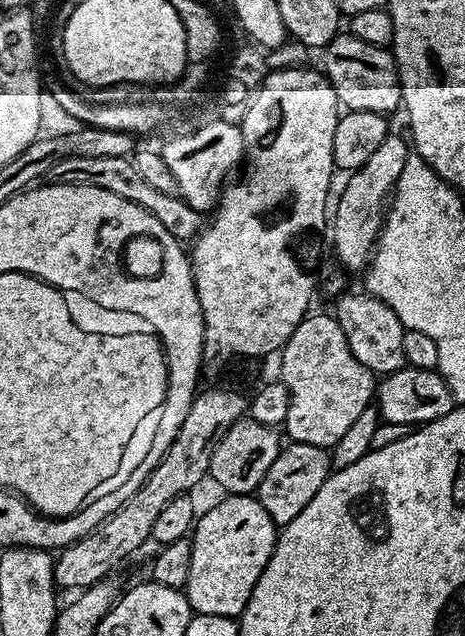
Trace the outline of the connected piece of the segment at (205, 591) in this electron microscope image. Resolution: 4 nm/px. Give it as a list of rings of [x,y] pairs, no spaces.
[[[251,494],[228,495],[221,503],[214,504],[205,515],[203,512],[197,518],[190,535],[192,556],[186,594],[193,612],[197,615],[230,615],[233,617],[238,617],[243,613],[250,601],[250,593],[258,577],[262,577],[272,556],[272,550],[276,548],[277,534],[277,524],[272,522],[259,498]]]

